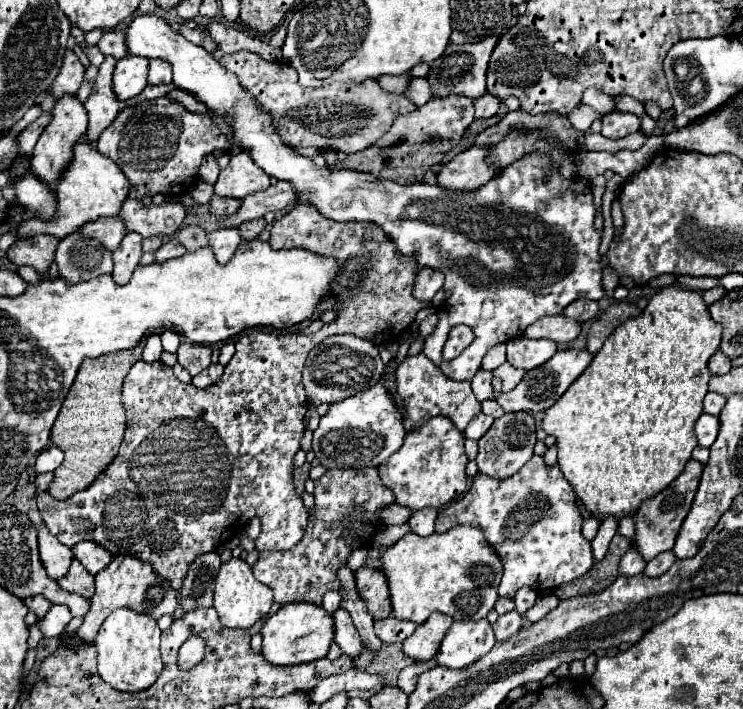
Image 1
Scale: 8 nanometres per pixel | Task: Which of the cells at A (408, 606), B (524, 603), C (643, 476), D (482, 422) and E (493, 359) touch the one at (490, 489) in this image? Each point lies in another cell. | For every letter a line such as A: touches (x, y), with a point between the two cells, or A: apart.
A: touches (487, 543)
B: touches (526, 586)
C: touches (566, 479)
D: apart
E: apart

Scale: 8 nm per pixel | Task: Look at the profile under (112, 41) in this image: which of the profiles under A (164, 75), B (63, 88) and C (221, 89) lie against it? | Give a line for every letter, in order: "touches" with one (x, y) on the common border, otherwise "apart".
A: apart
B: apart
C: touches (123, 41)

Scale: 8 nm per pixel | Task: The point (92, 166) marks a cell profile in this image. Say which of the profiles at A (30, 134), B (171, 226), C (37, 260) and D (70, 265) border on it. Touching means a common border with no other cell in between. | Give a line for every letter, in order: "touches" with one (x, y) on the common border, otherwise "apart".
A: apart
B: touches (121, 206)
C: touches (41, 233)
D: touches (68, 235)

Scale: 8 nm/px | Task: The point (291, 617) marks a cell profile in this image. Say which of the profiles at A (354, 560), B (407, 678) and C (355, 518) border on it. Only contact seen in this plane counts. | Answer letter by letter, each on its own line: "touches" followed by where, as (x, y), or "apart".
A: apart
B: apart
C: touches (302, 602)

